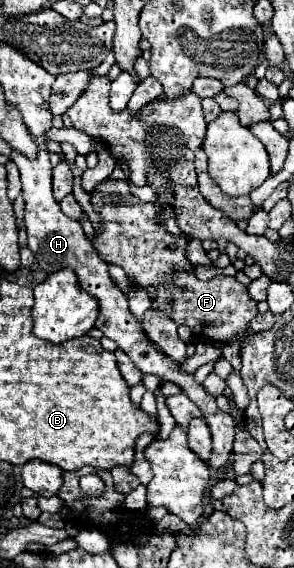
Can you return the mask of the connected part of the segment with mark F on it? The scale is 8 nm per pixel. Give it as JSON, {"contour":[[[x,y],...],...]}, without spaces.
{"contour":[[[107,178],[101,184],[97,184],[91,192],[91,206],[99,214],[99,222],[101,222],[101,230],[97,230],[95,236],[91,238],[91,244],[97,250],[97,254],[107,264],[115,264],[123,268],[125,274],[133,278],[135,284],[149,294],[151,308],[163,310],[177,326],[187,326],[195,338],[207,338],[211,342],[225,344],[235,336],[245,334],[251,320],[257,316],[257,300],[253,300],[247,288],[241,288],[241,282],[237,282],[235,278],[217,274],[211,280],[199,280],[195,276],[195,266],[185,256],[187,240],[183,236],[173,236],[167,230],[163,230],[163,226],[157,224],[159,206],[139,200],[129,192],[129,188],[131,188],[129,180]]]}

